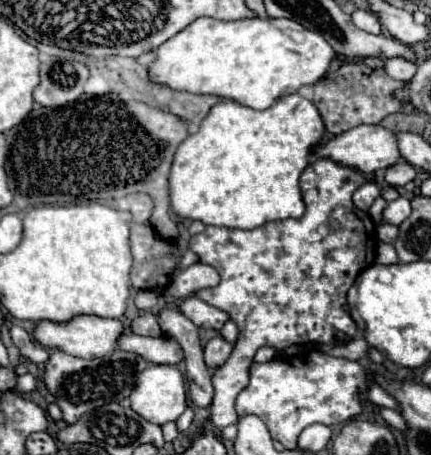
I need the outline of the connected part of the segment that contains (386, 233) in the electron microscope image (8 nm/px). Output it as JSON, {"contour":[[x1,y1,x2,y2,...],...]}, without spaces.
{"contour":[[382,224,382,226,378,226,378,240,380,240,380,242,394,244,396,236,398,236,398,228,396,228,396,226,390,226,390,224]]}

